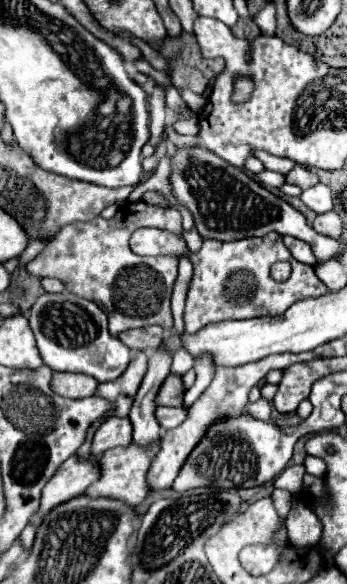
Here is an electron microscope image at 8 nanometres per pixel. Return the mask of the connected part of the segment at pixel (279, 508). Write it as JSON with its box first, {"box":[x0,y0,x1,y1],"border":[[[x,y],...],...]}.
{"box":[272,489,291,518],"border":[[[273,489],[272,499],[274,502],[274,506],[279,516],[282,516],[282,518],[286,518],[288,512],[290,511],[291,497],[291,494],[284,489]]]}

